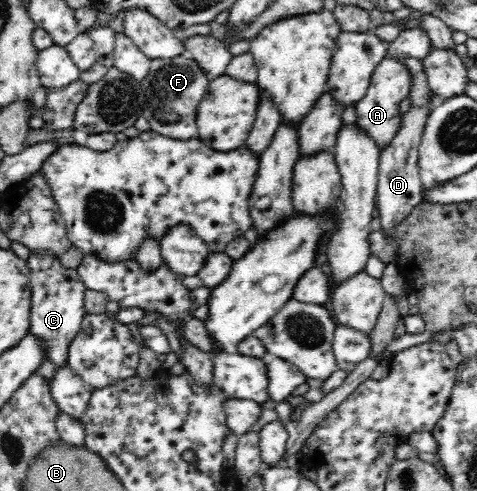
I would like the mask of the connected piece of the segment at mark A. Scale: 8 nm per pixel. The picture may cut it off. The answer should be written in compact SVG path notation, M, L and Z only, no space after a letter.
M391 58L384 59L373 73L367 95L354 107L356 112L354 125L373 140L379 151L383 152L390 146L401 128L403 113L399 111L399 104L404 99L410 98L413 89L412 75L409 67L403 62Z

